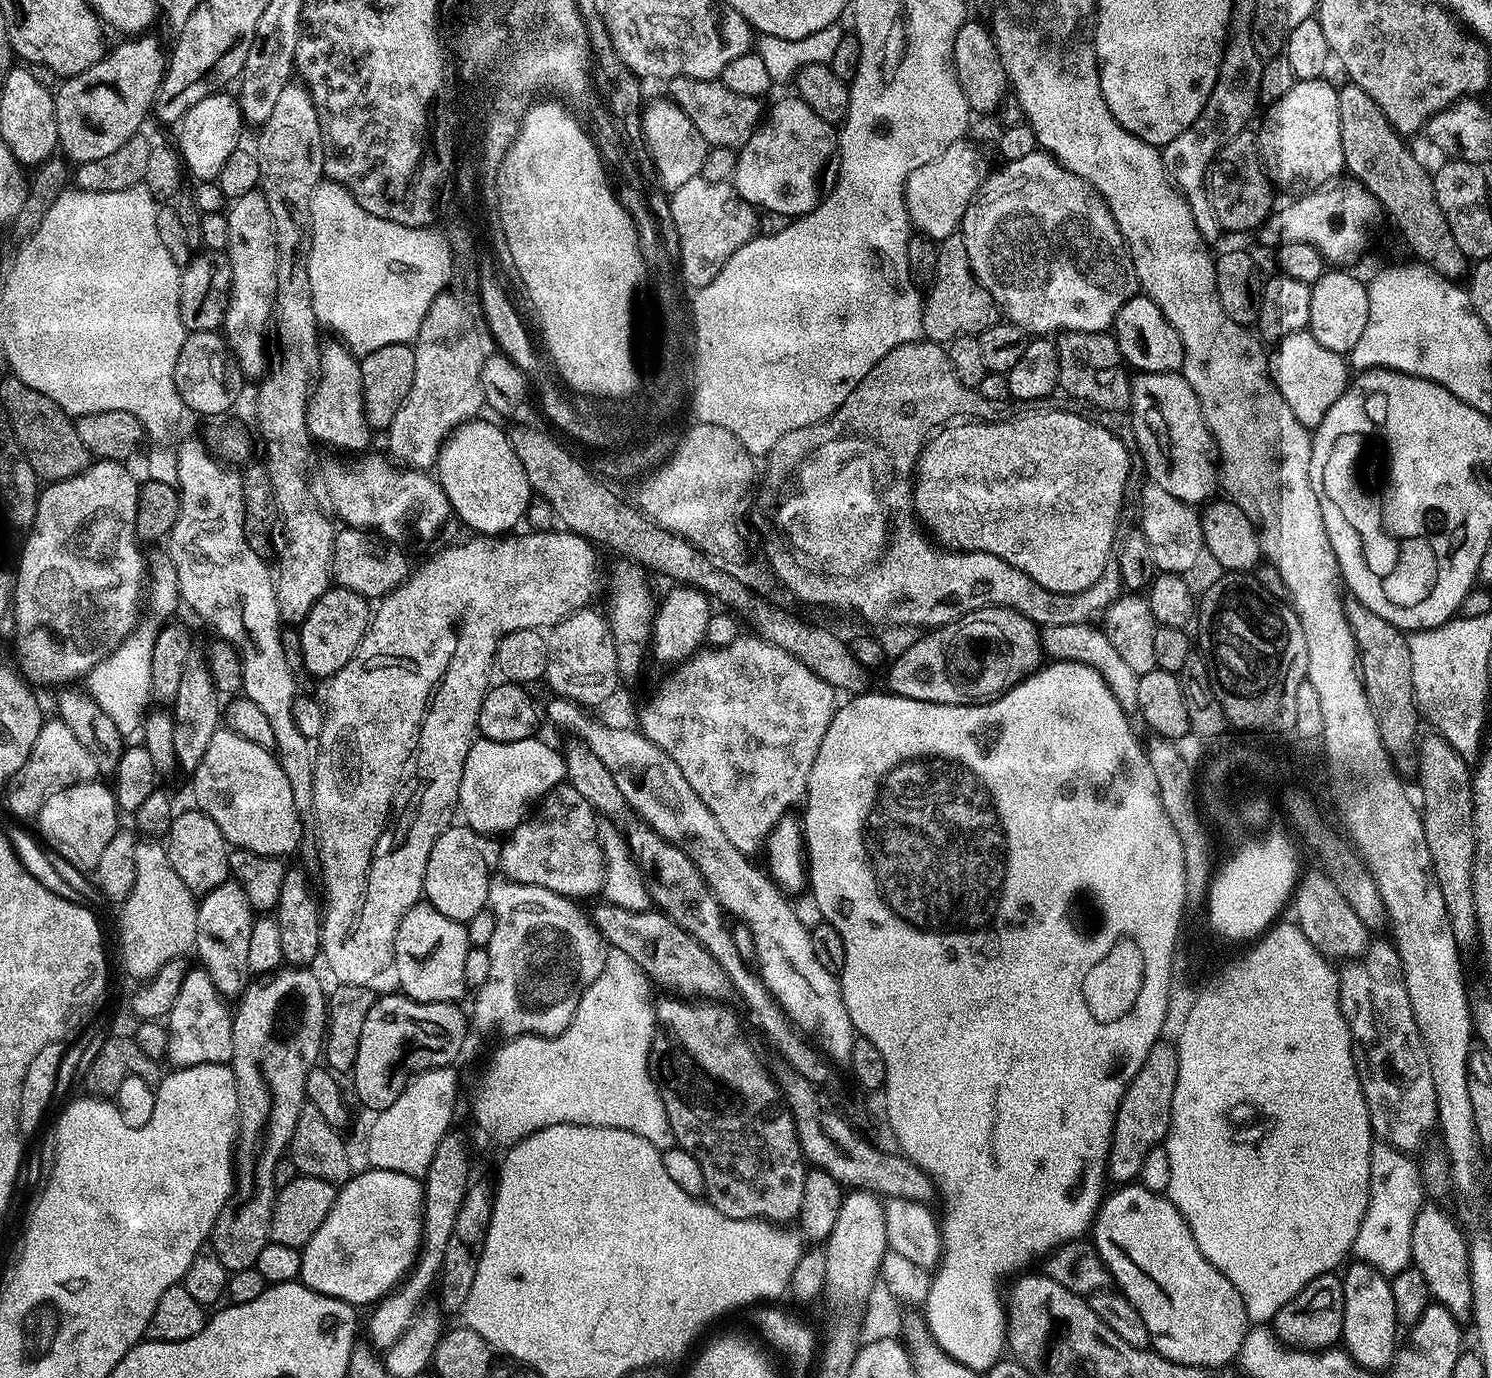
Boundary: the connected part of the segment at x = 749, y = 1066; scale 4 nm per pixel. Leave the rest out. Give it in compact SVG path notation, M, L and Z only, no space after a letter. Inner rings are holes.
M674 998L678 1000L655 1001L654 1011L658 1031L652 1042L651 1055L654 1057L654 1079L656 1089L660 1092L662 1106L666 1108L666 1118L670 1122L670 1130L674 1134L676 1144L684 1151L688 1151L694 1156L702 1168L702 1176L705 1178L703 1195L707 1203L711 1204L714 1210L718 1210L726 1218L731 1220L759 1220L761 1222L771 1222L776 1226L784 1226L787 1220L795 1221L800 1214L802 1206L802 1190L804 1189L804 1173L806 1171L806 1161L804 1152L800 1149L798 1140L798 1130L796 1122L792 1117L792 1111L786 1103L781 1085L776 1084L770 1069L764 1065L764 1060L760 1057L758 1049L752 1045L750 1037L744 1033L744 1028L740 1025L740 1020L736 1017L736 1012L732 1008L727 1008L724 1002L700 1002L704 1004L687 1004L687 999Z

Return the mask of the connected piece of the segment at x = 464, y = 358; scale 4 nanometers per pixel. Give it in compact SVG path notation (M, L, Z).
M451 292L436 296L414 341L414 386L408 401L394 416L388 429L388 448L405 467L431 469L447 438L475 419L485 407L481 371L496 343L483 319L475 321L467 306Z

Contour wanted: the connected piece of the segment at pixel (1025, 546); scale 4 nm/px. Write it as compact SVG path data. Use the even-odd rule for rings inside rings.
M1036 412L1033 416L1020 416L1017 420L1000 420L997 424L980 422L952 422L939 429L924 445L914 469L914 510L941 545L961 552L985 552L1002 558L1010 566L1022 568L1038 586L1060 596L1073 596L1098 582L1103 572L1109 571L1108 559L1113 559L1112 543L1116 540L1116 527L1120 524L1120 511L1124 508L1124 491L1128 488L1128 475L1132 472L1130 449L1110 430L1069 412Z

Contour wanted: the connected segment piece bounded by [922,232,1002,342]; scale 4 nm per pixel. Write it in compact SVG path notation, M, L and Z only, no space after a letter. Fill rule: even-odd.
M959 232L939 241L938 266L932 272L932 289L923 297L924 336L933 342L950 342L961 334L979 334L990 326L1001 323L1002 313L994 298L976 280L966 254L964 238Z

